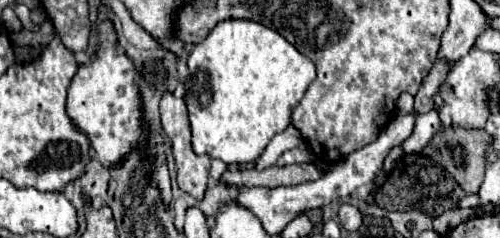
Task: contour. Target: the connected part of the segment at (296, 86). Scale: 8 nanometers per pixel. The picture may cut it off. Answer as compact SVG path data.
M233 18L219 22L209 32L209 36L191 50L189 60L187 60L187 68L189 68L189 76L185 80L185 88L187 88L185 102L187 102L187 110L189 110L189 120L191 120L191 136L193 136L191 142L193 142L193 150L197 154L207 154L211 158L219 158L219 160L223 160L227 164L255 162L263 154L263 150L271 142L271 138L277 132L283 132L291 124L291 112L293 112L293 108L301 102L301 98L307 92L309 84L315 80L315 64L307 56L303 56L295 46L291 46L279 32L275 32L275 30L271 30L271 28L267 28L267 26L259 24L259 22L253 22L253 20L233 20Z

